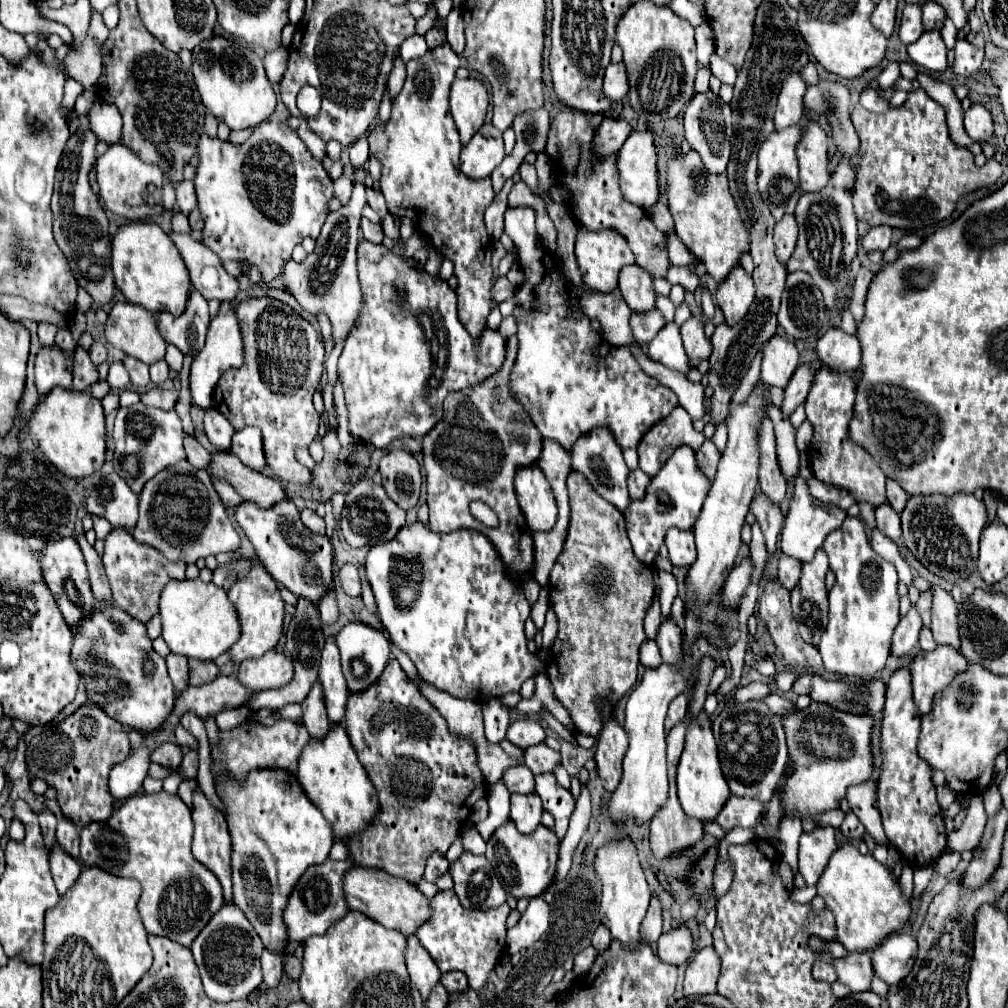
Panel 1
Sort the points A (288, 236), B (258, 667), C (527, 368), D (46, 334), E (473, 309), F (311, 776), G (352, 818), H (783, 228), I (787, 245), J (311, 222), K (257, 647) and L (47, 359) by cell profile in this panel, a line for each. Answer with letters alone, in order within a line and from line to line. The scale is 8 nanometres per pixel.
A J
B
C
D
E
F G
H I
K
L

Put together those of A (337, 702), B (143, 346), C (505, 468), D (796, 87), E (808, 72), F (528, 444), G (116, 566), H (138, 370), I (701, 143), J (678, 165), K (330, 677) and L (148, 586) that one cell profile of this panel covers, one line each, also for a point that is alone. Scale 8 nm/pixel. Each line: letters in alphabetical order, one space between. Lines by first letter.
A K
B
C F
D
E
G L
H
I
J

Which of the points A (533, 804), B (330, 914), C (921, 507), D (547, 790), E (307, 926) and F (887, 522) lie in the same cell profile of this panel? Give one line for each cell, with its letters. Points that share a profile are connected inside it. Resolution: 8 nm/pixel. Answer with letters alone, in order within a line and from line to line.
A
B E
C
D
F

